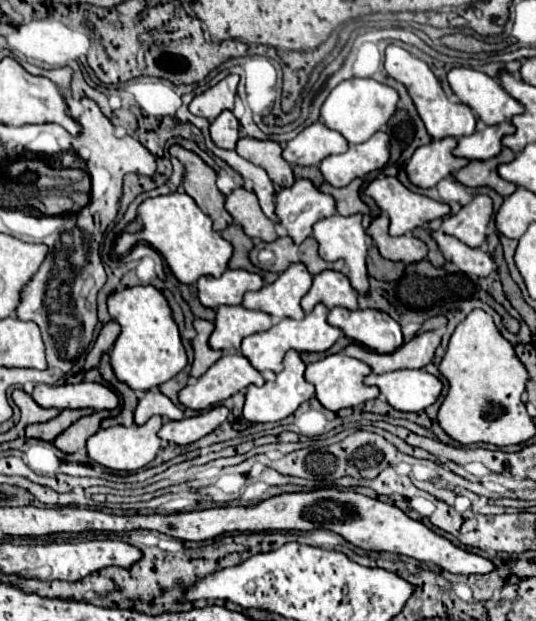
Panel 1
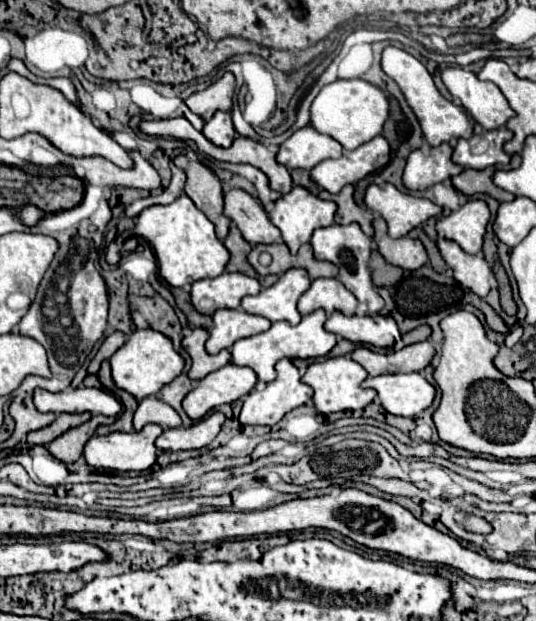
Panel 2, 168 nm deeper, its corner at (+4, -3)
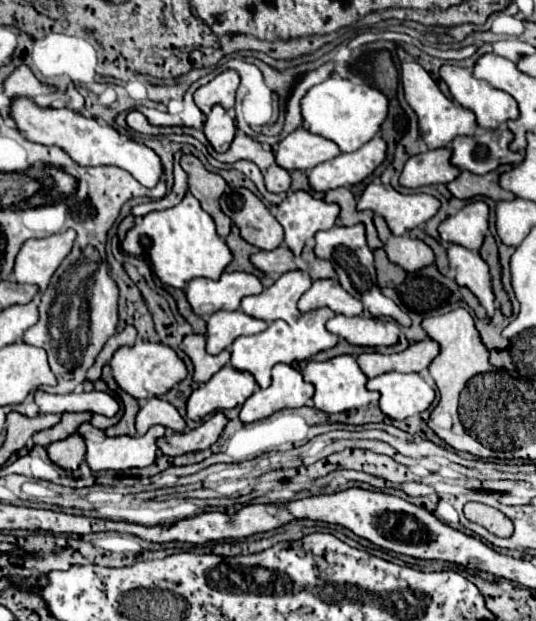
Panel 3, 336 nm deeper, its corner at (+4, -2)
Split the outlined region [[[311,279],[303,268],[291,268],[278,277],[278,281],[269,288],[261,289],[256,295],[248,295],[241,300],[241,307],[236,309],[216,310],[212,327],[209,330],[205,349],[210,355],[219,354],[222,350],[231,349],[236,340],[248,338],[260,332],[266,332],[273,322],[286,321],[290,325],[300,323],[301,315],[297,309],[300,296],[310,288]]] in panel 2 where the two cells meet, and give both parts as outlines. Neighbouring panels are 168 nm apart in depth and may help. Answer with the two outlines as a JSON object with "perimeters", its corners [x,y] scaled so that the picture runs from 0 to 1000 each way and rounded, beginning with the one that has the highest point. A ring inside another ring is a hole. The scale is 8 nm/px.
{"perimeters":[[[[543,432],[524,441],[502,464],[489,464],[481,473],[451,480],[450,494],[463,506],[491,509],[504,520],[534,517],[541,523],[558,522],[562,507],[554,486],[578,459],[580,449],[571,435]]],[[[451,494],[403,499],[382,562],[392,572],[431,562],[440,548],[502,531],[507,520],[491,509],[463,506]]]]}

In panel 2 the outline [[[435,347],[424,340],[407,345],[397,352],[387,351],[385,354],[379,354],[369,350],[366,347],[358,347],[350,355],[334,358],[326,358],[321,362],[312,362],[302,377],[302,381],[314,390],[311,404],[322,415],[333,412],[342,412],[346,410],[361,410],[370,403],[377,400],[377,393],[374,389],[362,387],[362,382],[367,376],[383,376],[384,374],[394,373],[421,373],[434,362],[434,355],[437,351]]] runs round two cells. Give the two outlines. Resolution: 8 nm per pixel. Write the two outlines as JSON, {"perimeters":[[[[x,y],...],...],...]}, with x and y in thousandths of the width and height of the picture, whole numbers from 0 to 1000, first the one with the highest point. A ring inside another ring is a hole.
{"perimeters":[[[[791,548],[759,556],[741,567],[707,570],[683,559],[668,559],[653,568],[657,580],[679,591],[688,605],[715,605],[735,601],[785,601],[810,583],[812,559]]],[[[653,572],[582,583],[569,601],[563,614],[586,628],[580,651],[604,670],[621,663],[674,660],[703,644],[703,633],[698,626],[675,623],[675,615],[688,604],[677,589],[657,580]]]]}

